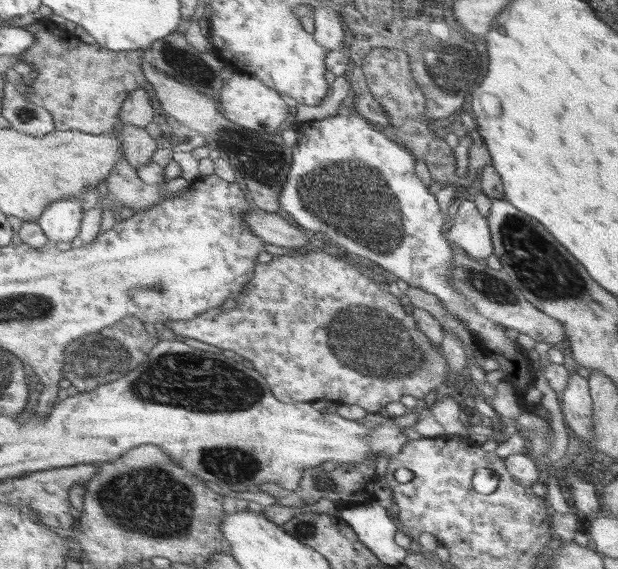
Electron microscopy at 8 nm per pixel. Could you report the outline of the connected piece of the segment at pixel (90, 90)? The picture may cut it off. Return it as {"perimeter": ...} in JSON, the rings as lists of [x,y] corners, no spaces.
{"perimeter":[[[42,18],[41,20],[37,20],[35,23],[26,26],[26,29],[31,33],[31,35],[33,35],[33,37],[35,37],[35,42],[30,48],[27,48],[18,56],[19,61],[22,63],[27,63],[27,65],[29,65],[31,68],[31,71],[37,70],[37,78],[35,78],[31,91],[29,92],[30,101],[32,101],[36,106],[47,110],[47,113],[52,117],[55,131],[80,130],[81,132],[97,135],[103,133],[113,133],[114,135],[118,136],[122,146],[122,141],[120,138],[121,133],[119,133],[119,130],[121,130],[121,127],[119,127],[121,126],[120,112],[123,110],[125,101],[128,100],[128,97],[133,95],[134,92],[137,92],[137,89],[141,88],[141,86],[146,83],[145,76],[143,75],[143,69],[141,69],[141,62],[143,62],[145,59],[148,59],[147,50],[140,49],[139,51],[111,51],[103,46],[100,46],[98,43],[95,45],[85,44],[81,42],[79,38],[77,38],[75,33],[67,32],[65,29],[55,28],[53,24],[54,23],[48,18]]]}

